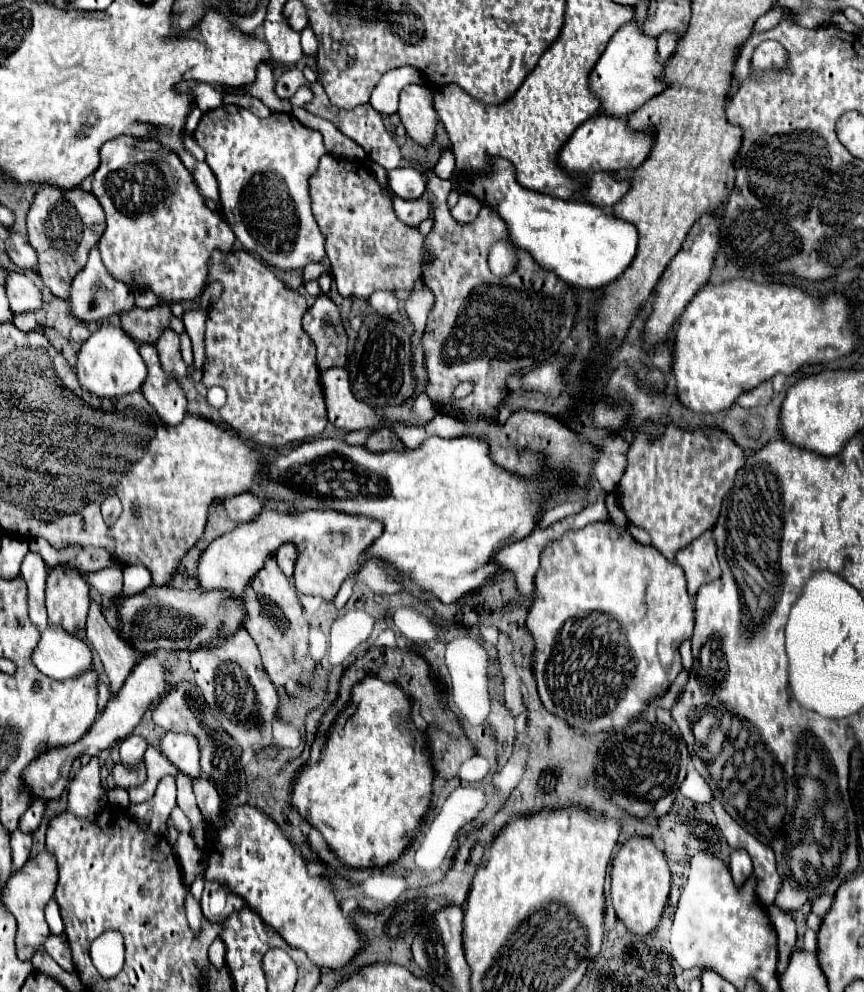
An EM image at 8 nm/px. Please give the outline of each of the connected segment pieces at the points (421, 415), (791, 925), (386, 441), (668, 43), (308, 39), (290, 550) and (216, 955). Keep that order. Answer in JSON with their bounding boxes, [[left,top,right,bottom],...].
[[411,394,441,424],[767,906,797,974],[365,426,405,452],[657,34,677,60],[301,26,318,57],[275,542,299,576],[209,940,225,966]]

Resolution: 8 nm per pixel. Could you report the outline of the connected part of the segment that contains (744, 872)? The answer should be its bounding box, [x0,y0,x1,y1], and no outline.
[729,850,753,886]

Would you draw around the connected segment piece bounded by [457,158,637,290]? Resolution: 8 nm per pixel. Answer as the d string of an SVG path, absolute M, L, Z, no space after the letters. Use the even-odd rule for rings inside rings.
M491 158L489 160L489 172L465 172L457 180L459 188L463 188L465 194L479 200L483 206L489 206L499 214L499 218L505 222L509 230L509 240L515 248L525 250L531 254L531 258L547 272L555 272L559 280L577 286L577 288L603 288L609 282L617 280L623 270L631 264L637 250L637 230L623 222L615 220L609 212L603 212L599 208L593 208L591 204L583 200L561 200L553 198L541 192L533 192L523 188L515 178L515 168L505 158Z

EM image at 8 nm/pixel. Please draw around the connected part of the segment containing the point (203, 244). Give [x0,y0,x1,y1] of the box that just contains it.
[93,136,235,304]

